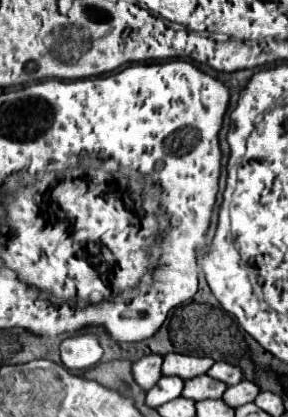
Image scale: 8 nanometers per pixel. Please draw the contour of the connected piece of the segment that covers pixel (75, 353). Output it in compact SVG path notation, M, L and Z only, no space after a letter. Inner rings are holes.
M95 333L73 335L61 343L61 361L71 371L81 371L97 365L101 361L101 355L103 347Z

